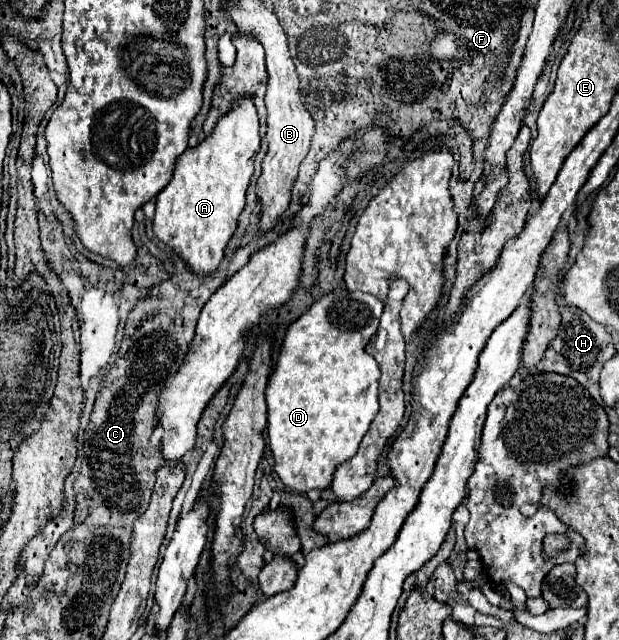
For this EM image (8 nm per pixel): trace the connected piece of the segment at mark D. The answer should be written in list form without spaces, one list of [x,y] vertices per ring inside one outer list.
[[[343,287],[323,295],[297,321],[293,321],[283,337],[275,369],[269,377],[267,401],[267,437],[275,461],[275,473],[281,483],[297,493],[311,489],[327,489],[333,481],[335,469],[351,459],[377,415],[377,385],[379,365],[373,355],[365,353],[365,345],[375,335],[383,303],[369,293],[347,291]]]

